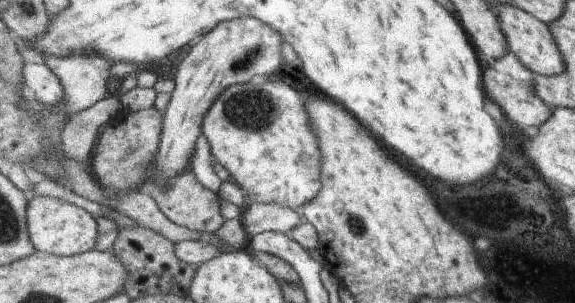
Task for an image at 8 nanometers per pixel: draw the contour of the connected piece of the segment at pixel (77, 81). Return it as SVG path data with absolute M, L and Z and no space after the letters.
M71 53L69 56L58 57L57 55L45 56L45 62L49 68L57 75L64 88L64 96L67 101L65 105L59 105L58 108L67 115L83 112L99 101L103 101L110 94L109 78L113 78L111 67L114 65L107 57L96 55L95 53Z

